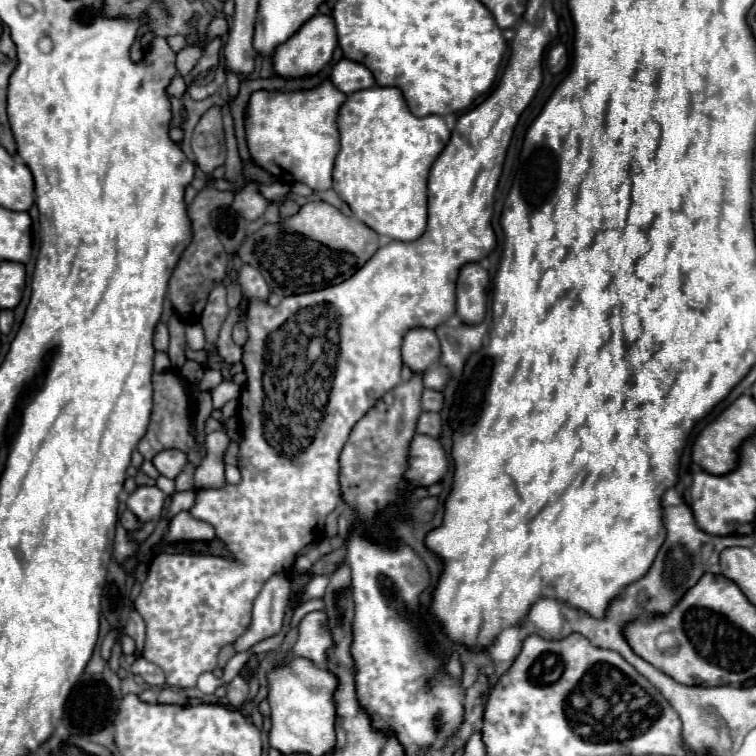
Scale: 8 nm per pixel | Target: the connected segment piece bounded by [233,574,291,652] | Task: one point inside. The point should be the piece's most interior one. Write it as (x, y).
(269, 608)

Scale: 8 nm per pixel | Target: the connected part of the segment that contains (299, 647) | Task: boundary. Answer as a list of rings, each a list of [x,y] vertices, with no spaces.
[[[309,612],[299,622],[299,638],[293,646],[293,656],[307,658],[317,666],[323,666],[323,656],[327,650],[327,624],[323,624],[323,612]]]

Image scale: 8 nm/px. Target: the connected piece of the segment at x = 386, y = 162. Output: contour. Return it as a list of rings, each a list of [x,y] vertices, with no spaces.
[[[373,86],[347,96],[337,116],[337,128],[341,138],[341,150],[335,158],[333,190],[339,194],[343,202],[349,204],[355,218],[365,222],[377,234],[385,234],[393,240],[403,240],[403,242],[417,240],[427,226],[429,170],[451,138],[445,120],[435,114],[417,118],[409,112],[399,88]]]

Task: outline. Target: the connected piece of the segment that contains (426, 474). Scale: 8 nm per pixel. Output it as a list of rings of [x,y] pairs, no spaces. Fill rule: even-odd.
[[[415,434],[409,444],[407,470],[403,474],[405,482],[413,486],[431,486],[441,480],[447,472],[447,456],[439,440],[423,434]]]

